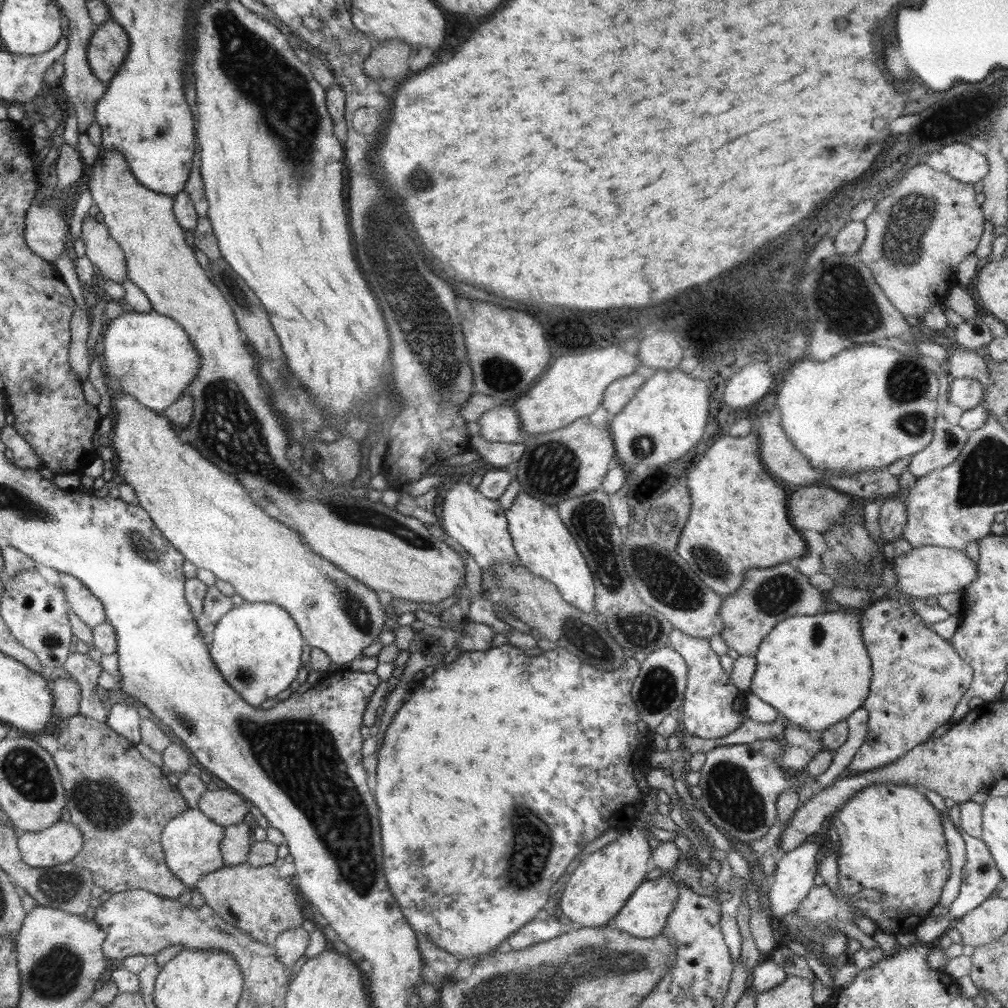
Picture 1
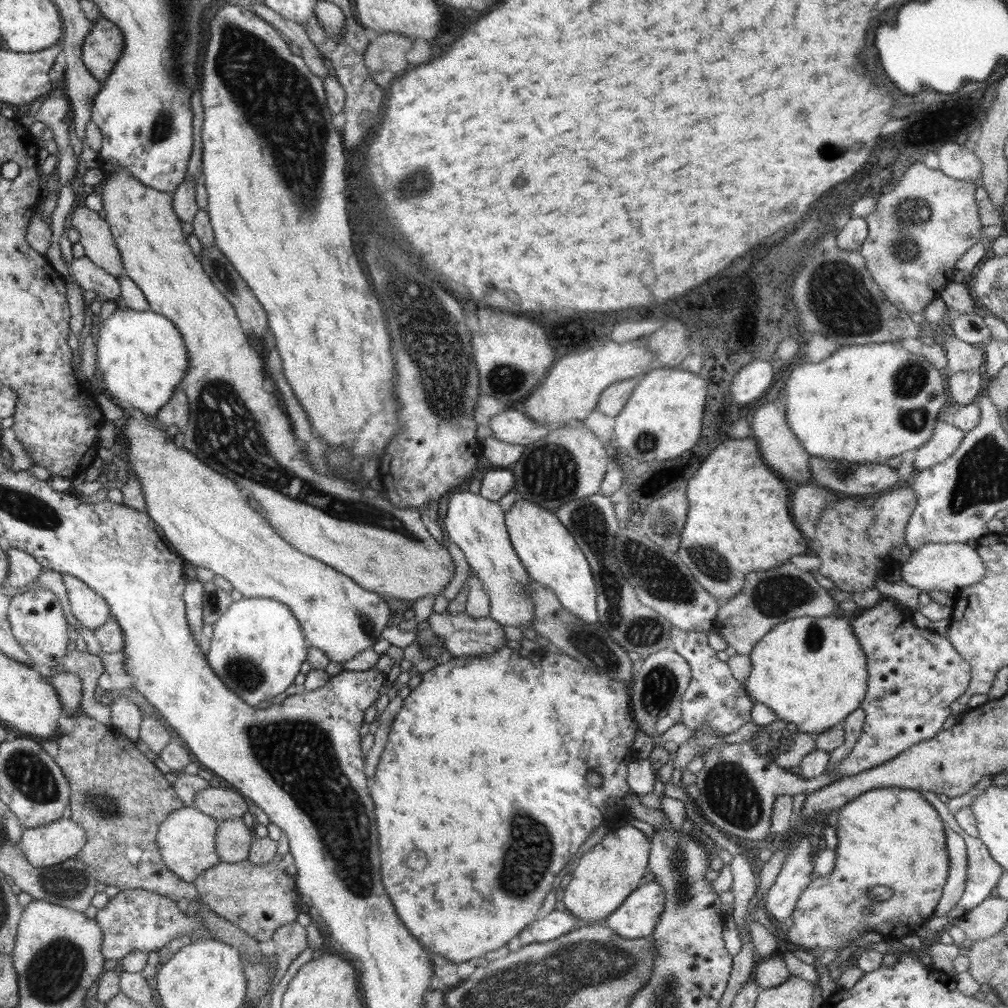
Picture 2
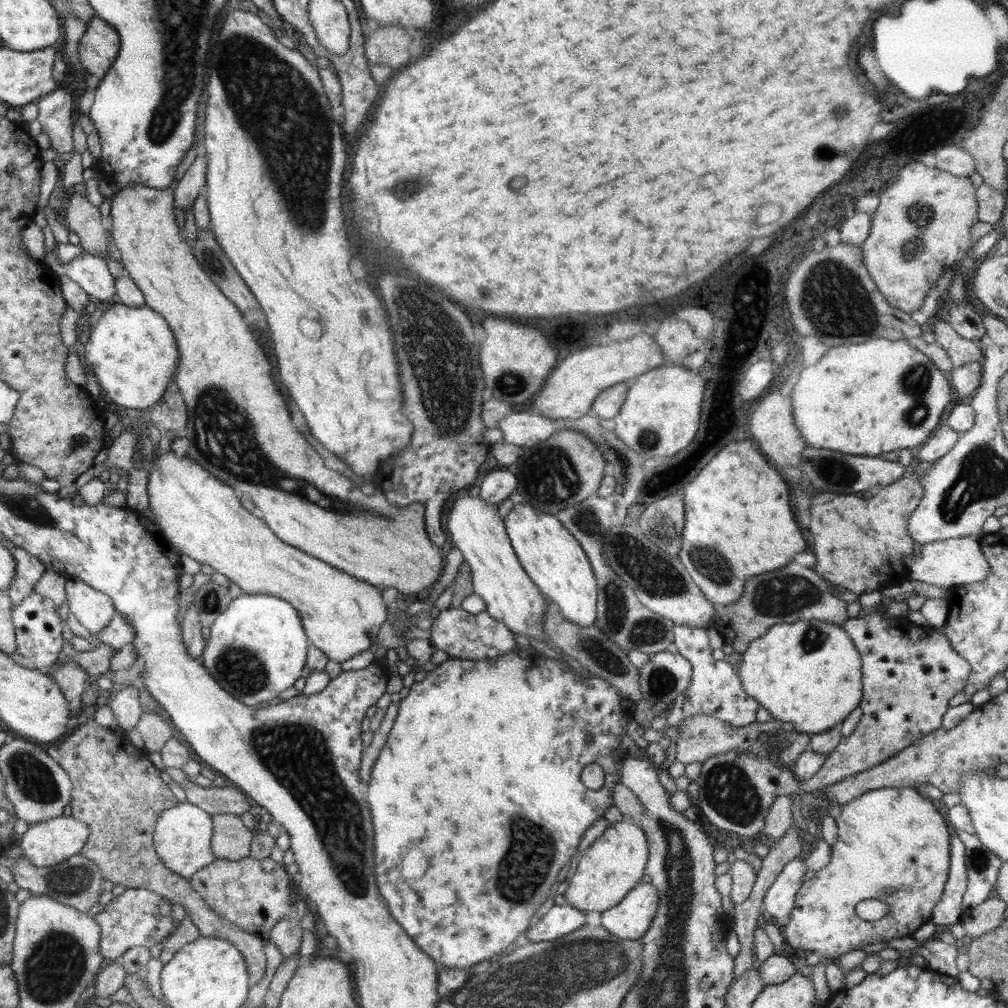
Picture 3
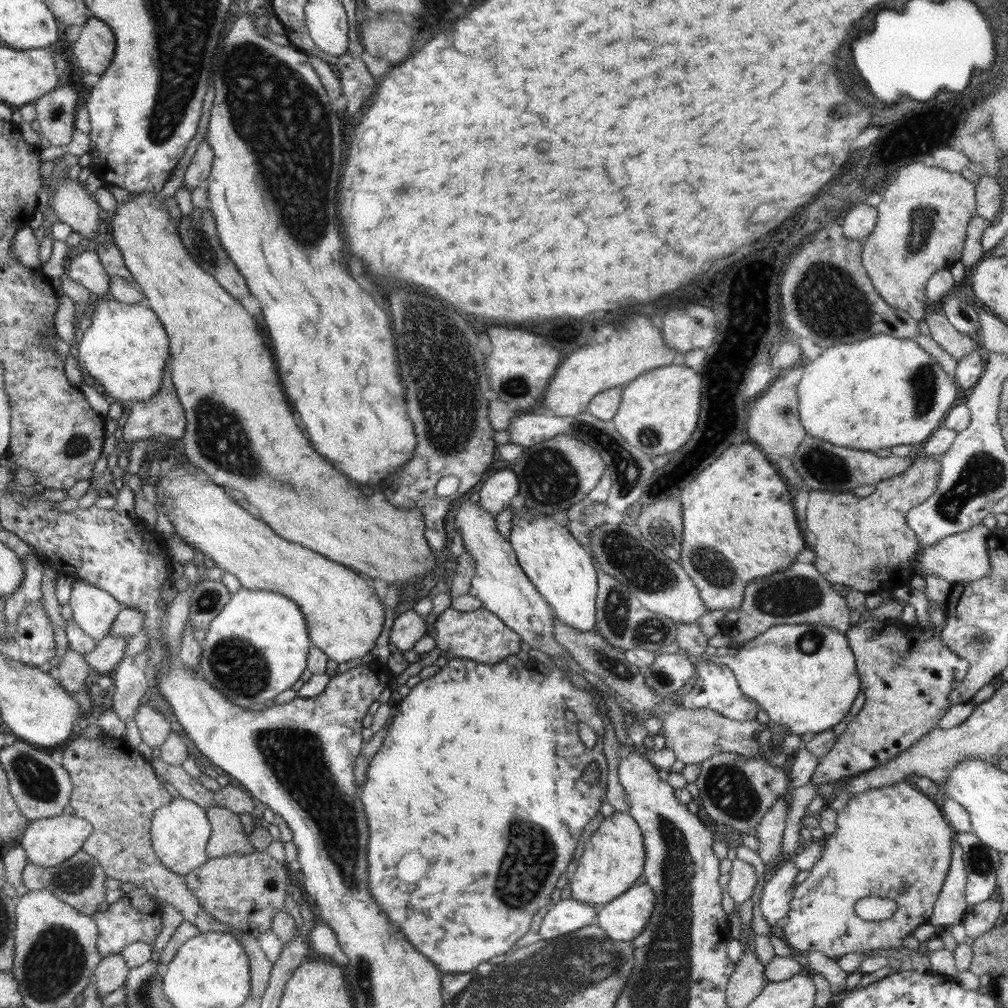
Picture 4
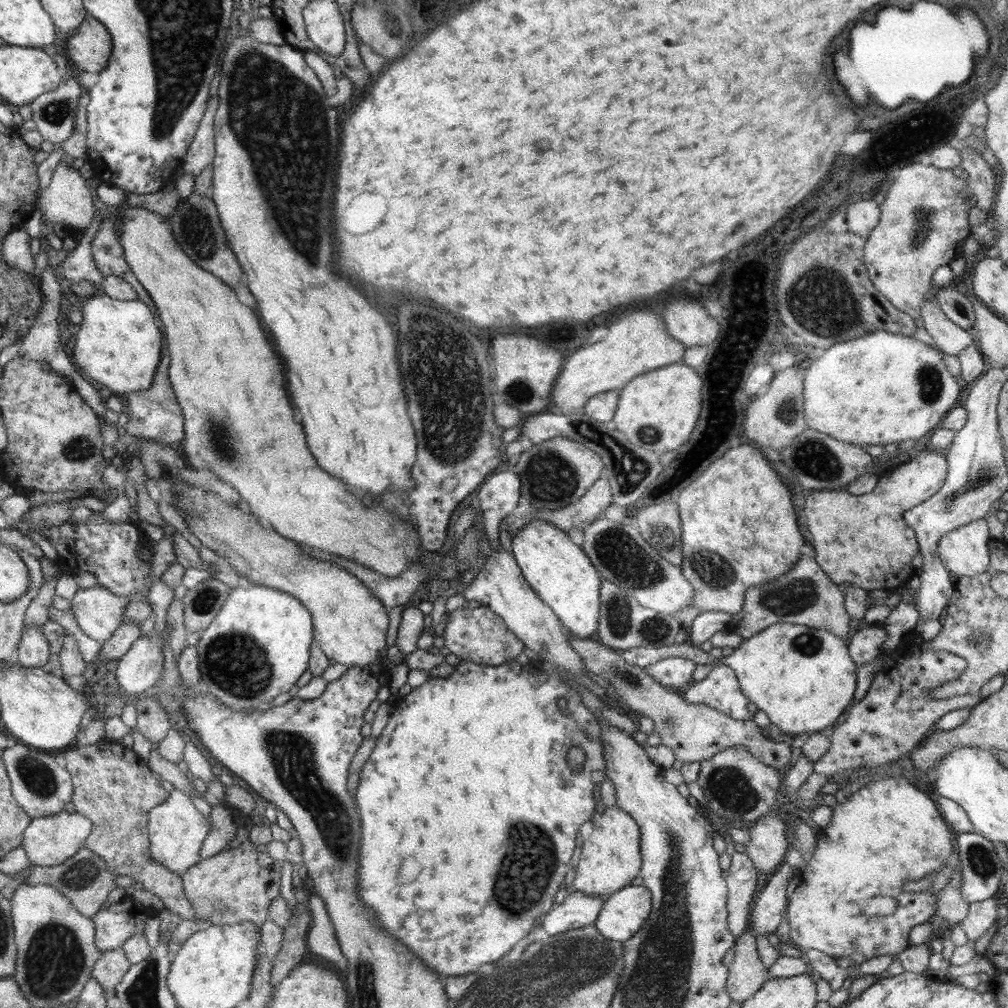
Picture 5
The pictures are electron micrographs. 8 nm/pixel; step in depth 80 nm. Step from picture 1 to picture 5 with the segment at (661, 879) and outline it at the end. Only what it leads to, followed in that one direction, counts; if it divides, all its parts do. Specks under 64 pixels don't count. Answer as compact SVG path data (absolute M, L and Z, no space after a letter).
M630 884L604 900L594 925L602 936L624 943L640 930L651 904L651 892L644 885Z

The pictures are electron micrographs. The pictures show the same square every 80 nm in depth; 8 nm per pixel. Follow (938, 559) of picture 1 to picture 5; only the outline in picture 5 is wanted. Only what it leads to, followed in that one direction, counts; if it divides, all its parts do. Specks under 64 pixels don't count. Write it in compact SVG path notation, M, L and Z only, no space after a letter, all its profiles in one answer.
M973 520L942 536L937 556L950 573L958 577L976 576L988 568L991 541L988 521Z

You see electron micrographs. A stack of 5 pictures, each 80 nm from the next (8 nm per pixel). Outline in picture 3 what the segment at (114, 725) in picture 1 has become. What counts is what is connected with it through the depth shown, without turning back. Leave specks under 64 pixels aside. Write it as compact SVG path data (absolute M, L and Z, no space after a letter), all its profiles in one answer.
M123 684L120 690L112 692L108 702L108 708L112 709L121 730L125 735L136 725L143 713L143 705L138 699L138 691L131 684Z

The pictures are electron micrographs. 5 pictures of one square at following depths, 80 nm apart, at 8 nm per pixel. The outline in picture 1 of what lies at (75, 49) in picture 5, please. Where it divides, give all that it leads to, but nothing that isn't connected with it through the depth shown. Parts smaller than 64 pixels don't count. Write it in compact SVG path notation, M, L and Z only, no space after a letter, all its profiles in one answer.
M112 18L98 24L98 29L91 34L86 49L93 75L105 83L112 80L129 49L130 39L123 26Z

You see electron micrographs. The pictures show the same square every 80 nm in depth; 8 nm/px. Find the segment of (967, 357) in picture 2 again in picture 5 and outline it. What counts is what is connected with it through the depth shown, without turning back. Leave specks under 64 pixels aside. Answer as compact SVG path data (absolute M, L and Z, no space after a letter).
M932 296L924 299L920 307L920 318L924 322L925 330L934 339L935 345L942 353L957 356L959 352L975 344L970 332L950 321Z

